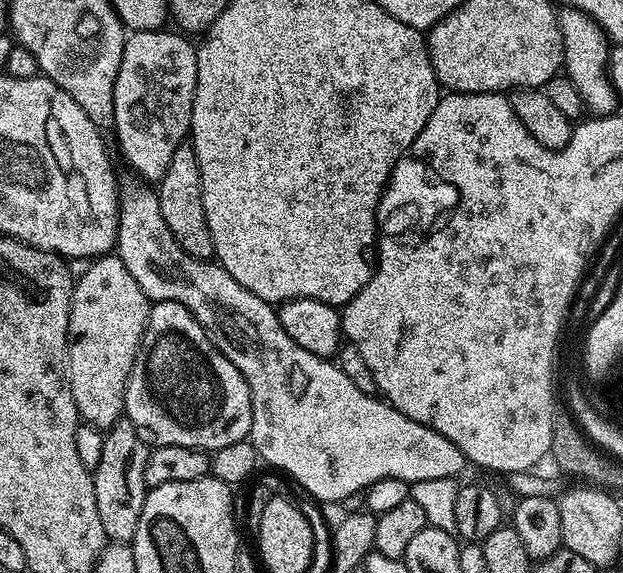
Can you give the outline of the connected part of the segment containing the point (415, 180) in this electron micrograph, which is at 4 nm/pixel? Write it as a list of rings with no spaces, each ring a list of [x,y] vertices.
[[[406,155],[395,163],[389,183],[377,204],[377,228],[386,237],[404,233],[428,235],[438,228],[439,220],[452,216],[458,194],[456,186],[444,181],[426,161]]]

